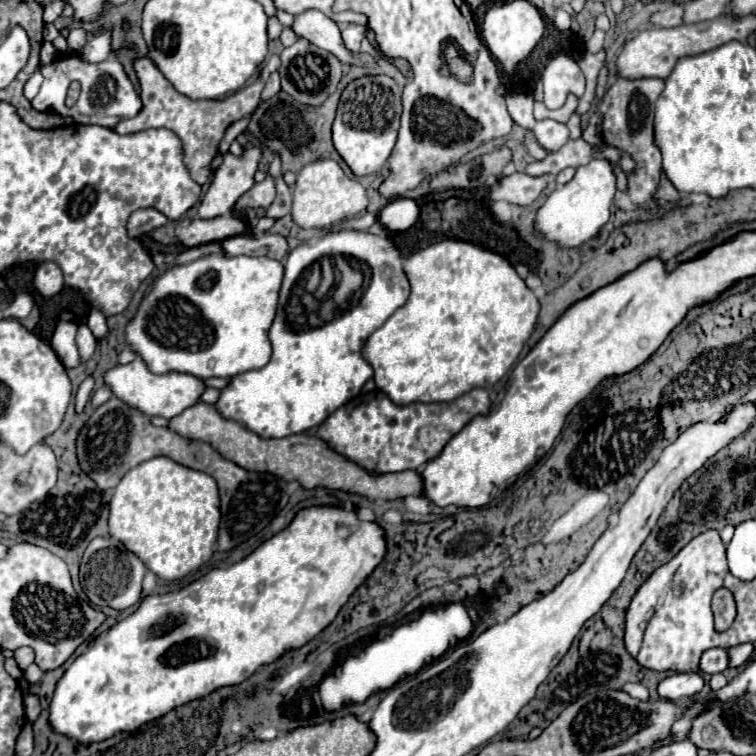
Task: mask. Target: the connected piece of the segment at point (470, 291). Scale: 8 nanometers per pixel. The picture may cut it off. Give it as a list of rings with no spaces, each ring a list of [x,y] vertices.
[[[443,240],[443,242],[437,242],[437,244],[431,244],[415,254],[411,254],[405,264],[403,264],[403,270],[407,272],[407,278],[411,280],[411,296],[407,300],[407,304],[403,308],[399,308],[379,330],[375,330],[367,344],[365,344],[365,350],[363,350],[363,356],[369,360],[369,364],[375,368],[375,384],[377,388],[381,388],[395,404],[399,406],[405,406],[405,404],[413,404],[413,402],[451,402],[455,398],[459,398],[461,394],[473,390],[473,388],[485,388],[485,382],[487,384],[497,384],[507,372],[509,368],[515,364],[515,360],[519,358],[525,342],[529,340],[533,328],[535,328],[535,322],[537,322],[537,316],[539,316],[539,310],[541,310],[541,304],[537,300],[537,296],[533,294],[533,290],[525,284],[525,280],[515,272],[513,264],[503,258],[501,254],[497,252],[491,252],[487,248],[481,248],[477,244],[471,244],[471,242],[463,242],[463,240]]]

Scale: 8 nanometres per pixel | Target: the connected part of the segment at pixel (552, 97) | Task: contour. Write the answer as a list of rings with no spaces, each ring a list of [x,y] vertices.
[[[571,56],[553,58],[543,70],[543,104],[551,110],[561,108],[569,94],[581,96],[585,90],[585,74]]]

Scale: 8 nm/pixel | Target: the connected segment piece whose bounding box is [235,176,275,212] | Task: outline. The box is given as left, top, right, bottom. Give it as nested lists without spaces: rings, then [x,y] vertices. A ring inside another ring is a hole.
[[[267,176],[263,182],[253,184],[253,188],[239,198],[235,210],[241,212],[241,210],[251,208],[251,206],[253,208],[259,208],[259,206],[269,208],[273,200],[275,200],[275,180],[273,180],[273,176]]]

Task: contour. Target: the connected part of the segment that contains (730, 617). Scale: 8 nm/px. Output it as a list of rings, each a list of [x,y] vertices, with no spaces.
[[[719,588],[713,596],[713,616],[715,616],[715,628],[719,632],[727,630],[735,620],[735,600],[733,594],[727,588]]]

